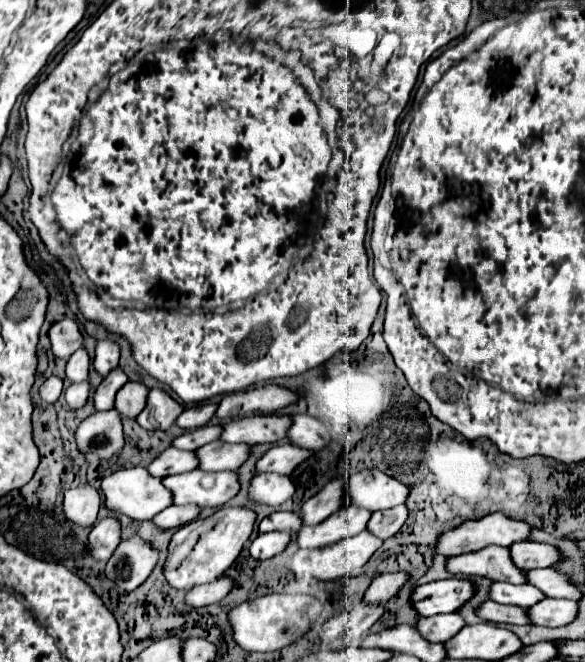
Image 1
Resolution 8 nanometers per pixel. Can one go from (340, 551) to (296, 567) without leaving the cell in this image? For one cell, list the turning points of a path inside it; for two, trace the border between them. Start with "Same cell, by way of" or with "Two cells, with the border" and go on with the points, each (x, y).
Same cell, by way of (318, 569)

